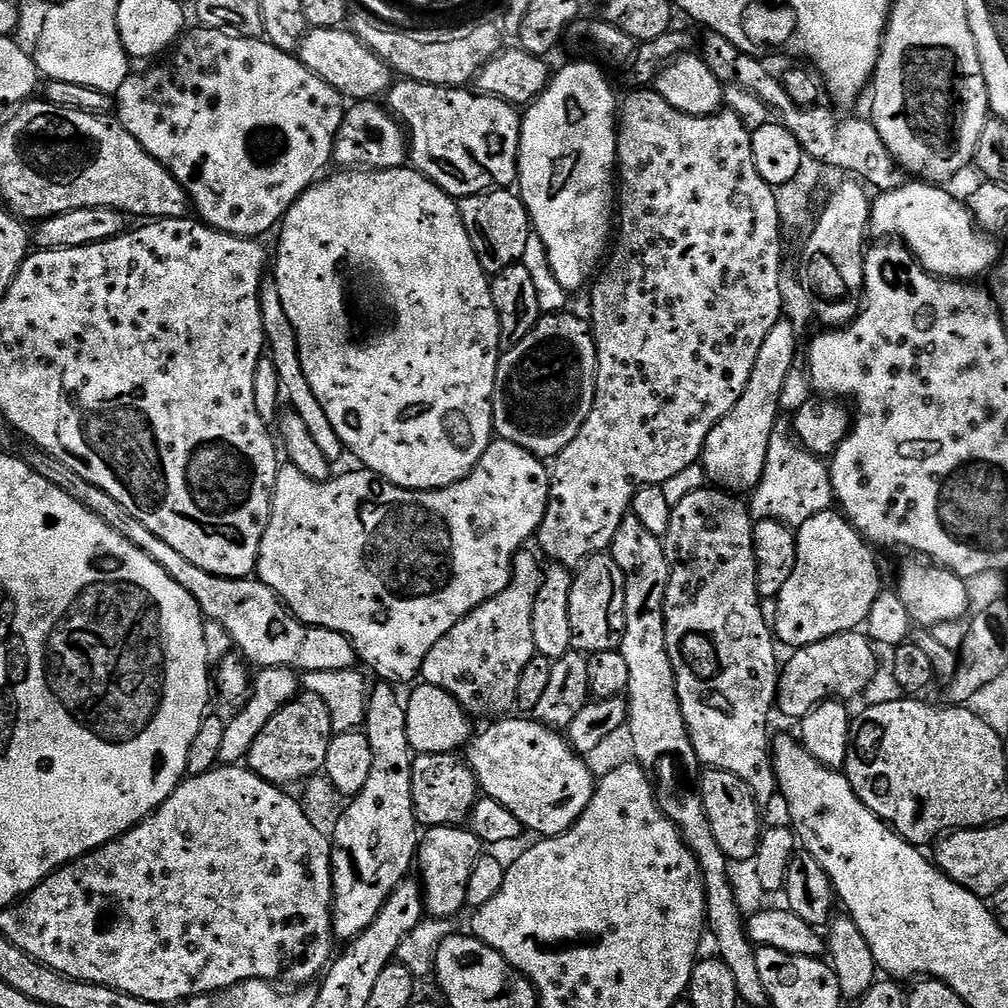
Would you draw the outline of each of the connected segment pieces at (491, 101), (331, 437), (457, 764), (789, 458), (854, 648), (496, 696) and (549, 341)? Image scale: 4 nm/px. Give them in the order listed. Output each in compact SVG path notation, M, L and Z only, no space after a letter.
M400 78L386 93L386 107L406 129L411 167L437 184L448 196L463 198L479 192L508 190L517 183L516 159L520 149L522 116L513 105L493 96L477 94L467 87L439 88Z
M265 279L260 288L260 305L262 306L262 326L264 327L264 339L266 341L267 355L274 362L274 370L278 370L280 379L280 391L283 399L290 403L291 411L306 422L306 430L314 437L315 444L322 449L322 454L333 462L339 462L346 456L344 444L338 438L334 426L330 426L330 418L326 418L326 410L322 410L322 402L314 398L314 390L310 390L310 382L306 382L306 374L302 370L302 362L298 354L298 338L294 334L294 326L290 326L290 317L282 307L282 297L278 294L278 286L275 279Z
M420 754L412 762L412 797L417 825L425 829L447 824L460 826L471 817L478 799L476 776L459 755Z
M778 422L775 425L769 440L763 474L756 488L751 491L748 509L755 521L774 520L797 528L815 514L829 511L834 497L827 465L819 457L800 448L795 441L790 438L789 441L786 438L789 434L785 423Z
M863 631L843 632L834 634L822 642L814 642L805 648L797 648L791 653L788 661L783 661L782 671L774 685L774 704L784 716L789 716L793 722L799 722L814 711L819 704L827 700L837 699L841 702L852 702L855 696L860 696L872 684L876 676L876 652L874 644Z
M521 550L512 559L512 577L506 590L466 614L466 618L462 618L462 622L458 622L458 626L441 638L430 654L426 654L423 683L446 690L446 694L454 697L469 717L507 717L516 706L522 670L536 657L534 598L538 598L545 569L540 568L541 557L535 551L528 551Z
M544 314L534 326L534 330L530 330L530 334L526 334L526 338L522 338L522 342L518 342L518 346L507 349L500 357L500 365L496 371L496 385L492 395L492 427L499 439L514 442L514 446L522 446L522 450L530 450L530 454L535 456L554 458L559 452L566 450L566 446L570 446L570 442L574 442L574 434L578 434L578 430L582 430L582 426L594 406L595 397L596 339L592 336L589 321L587 319L579 320L576 316L548 316L548 314Z

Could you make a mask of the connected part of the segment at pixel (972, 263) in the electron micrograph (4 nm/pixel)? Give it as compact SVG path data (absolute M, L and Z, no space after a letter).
M904 182L894 190L879 193L870 204L870 232L871 235L873 232L876 238L895 238L899 243L905 244L915 256L916 263L921 264L932 276L938 276L942 280L972 282L977 279L975 276L986 276L995 267L1002 248L992 241L995 239L991 235L976 228L965 201L961 197L959 200L958 197L951 196L946 189L947 187L931 182Z

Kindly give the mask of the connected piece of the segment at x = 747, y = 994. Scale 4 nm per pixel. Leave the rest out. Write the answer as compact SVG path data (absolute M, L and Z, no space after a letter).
M629 514L625 516L622 526L618 526L618 534L614 534L610 555L614 562L618 562L618 570L622 570L624 575L624 631L618 636L618 651L622 658L626 658L626 667L630 669L626 726L633 738L632 756L646 774L662 814L678 829L684 844L698 862L704 884L705 923L709 935L712 934L716 940L717 957L731 970L740 1000L752 1006L765 1005L767 996L758 976L755 947L748 939L744 916L740 914L734 888L728 878L730 862L722 854L702 806L698 787L698 773L702 765L682 718L674 670L666 650L664 599L668 563L663 539L650 534L650 530L646 530L636 516Z

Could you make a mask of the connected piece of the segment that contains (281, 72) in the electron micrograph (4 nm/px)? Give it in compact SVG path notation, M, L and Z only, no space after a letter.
M196 26L193 32L188 30L181 35L178 43L171 49L168 58L169 60L165 64L153 63L148 66L153 66L153 68L148 68L145 72L133 71L128 75L126 82L122 82L122 86L114 93L115 119L119 120L123 128L144 147L146 154L153 156L183 186L195 215L203 223L231 236L263 237L263 232L270 231L272 227L273 231L283 221L284 216L288 213L288 207L321 179L320 171L327 164L333 163L332 147L336 141L338 126L342 126L342 118L346 111L345 97L326 82L322 82L322 78L314 75L300 61L299 55L278 50L263 38L255 40L230 38L230 34L222 34L222 30L210 30L203 26Z

